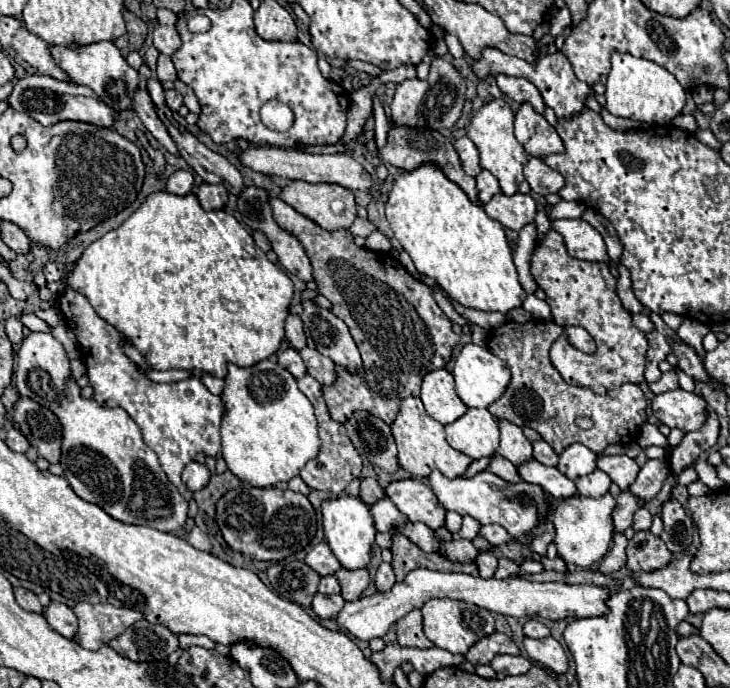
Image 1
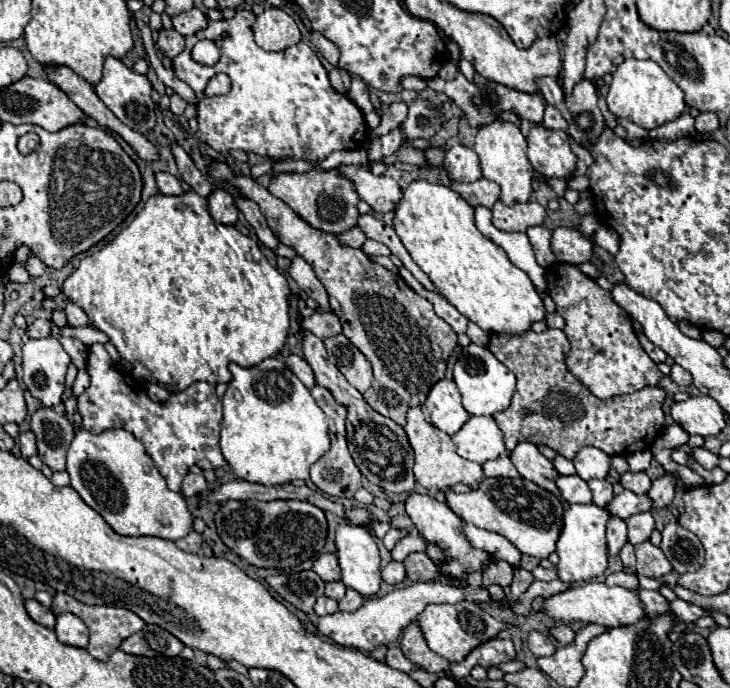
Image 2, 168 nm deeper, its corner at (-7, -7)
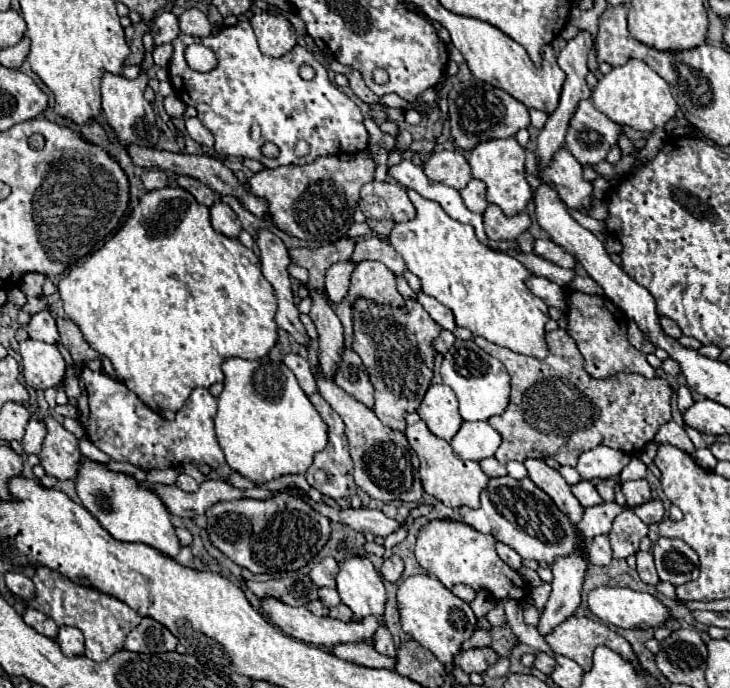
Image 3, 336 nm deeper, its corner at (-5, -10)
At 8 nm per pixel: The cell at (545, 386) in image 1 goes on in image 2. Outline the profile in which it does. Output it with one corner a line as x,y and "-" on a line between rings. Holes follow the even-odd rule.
548,328
540,334
528,330
524,336
492,334
486,348
518,378
512,404
494,414
494,420
504,434
508,452
512,452
518,442
532,442
536,446
548,446
568,460
574,460
576,452
584,446
596,446
610,456
628,456
638,450
652,448
664,428
664,388
648,386
610,400
596,398
568,370
566,354
570,352
570,344
562,330

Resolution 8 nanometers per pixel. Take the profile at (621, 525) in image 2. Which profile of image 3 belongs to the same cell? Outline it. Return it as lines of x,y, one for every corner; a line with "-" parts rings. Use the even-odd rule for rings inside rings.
598,535
588,549
588,559
592,565
608,565
612,561
612,547
608,535

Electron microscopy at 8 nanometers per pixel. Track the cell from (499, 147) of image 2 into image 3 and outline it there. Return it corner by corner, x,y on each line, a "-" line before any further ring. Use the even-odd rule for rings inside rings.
490,139
476,145
468,159
472,167
472,177
486,183
486,199
498,205
508,217
524,211
526,203
532,199
532,187
526,181
524,173
524,147
514,139

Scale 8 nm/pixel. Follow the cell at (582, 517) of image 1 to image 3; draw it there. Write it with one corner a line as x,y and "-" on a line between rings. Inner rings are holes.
576,545
570,555
556,557
556,561
552,563
552,595
538,623
540,635
550,633
558,623
568,619
578,609
588,565
588,551
580,545

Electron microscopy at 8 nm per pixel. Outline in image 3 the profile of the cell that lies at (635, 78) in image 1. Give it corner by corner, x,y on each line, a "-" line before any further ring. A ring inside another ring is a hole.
630,59
626,65
614,67
604,75
592,91
592,103
598,111
610,117
618,125
628,125
642,133
652,133
662,129
678,111
678,103
670,93
670,85
652,71
644,61

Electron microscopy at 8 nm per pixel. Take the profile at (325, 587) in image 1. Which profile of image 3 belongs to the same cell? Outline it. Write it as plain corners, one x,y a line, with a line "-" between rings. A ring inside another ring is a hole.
322,587
318,589
318,595
320,595
320,601
326,605
326,607
336,607
340,603
340,595
336,589
328,589
328,587

